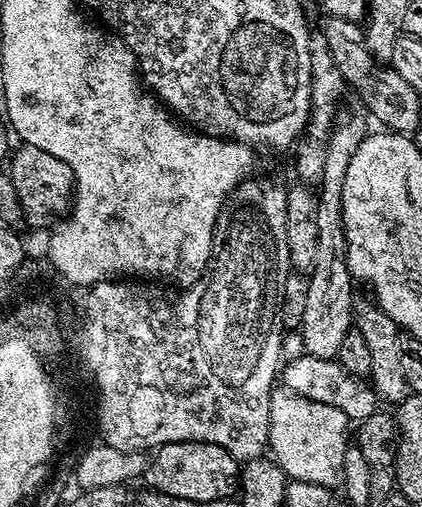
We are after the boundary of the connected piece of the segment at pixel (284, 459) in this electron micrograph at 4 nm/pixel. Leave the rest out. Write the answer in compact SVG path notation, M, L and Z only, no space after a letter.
M277 389L267 404L269 412L269 446L271 458L290 480L307 481L311 485L323 485L330 489L340 488L344 484L343 457L347 440L345 434L350 434L351 421L339 409L331 405L319 405L319 401L307 401L303 397L293 395L290 391Z

